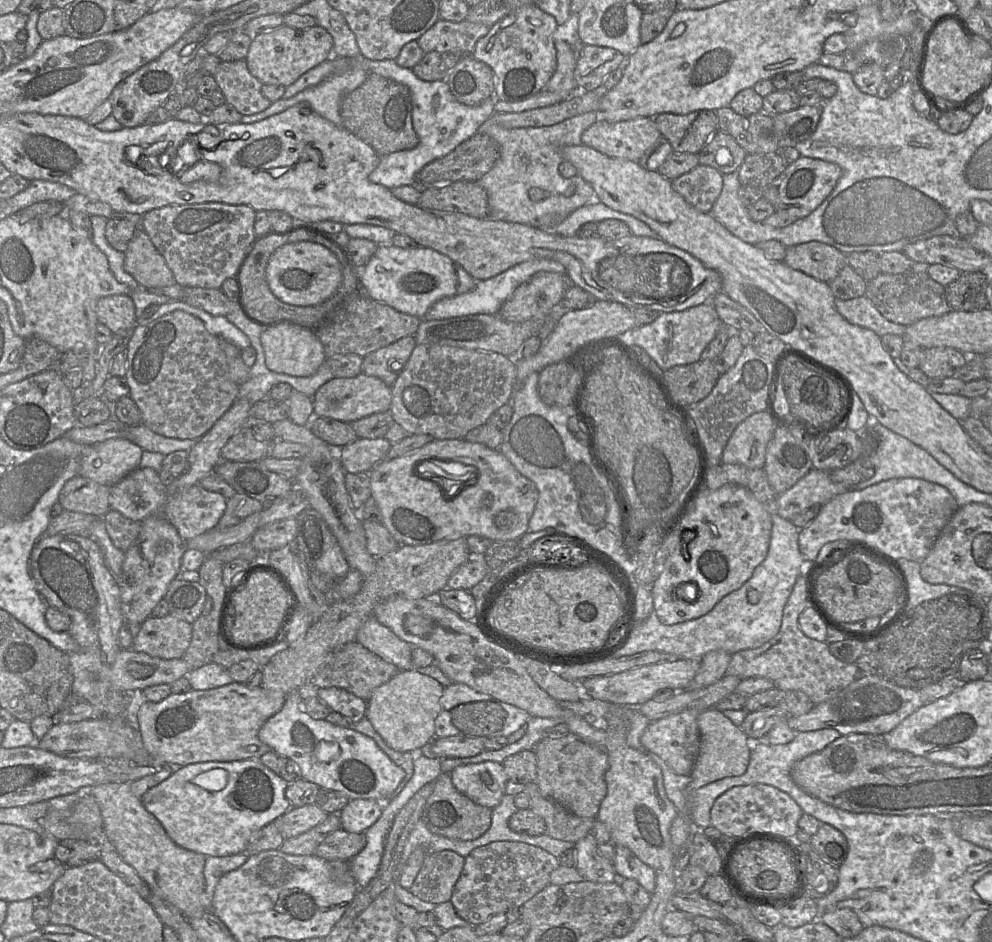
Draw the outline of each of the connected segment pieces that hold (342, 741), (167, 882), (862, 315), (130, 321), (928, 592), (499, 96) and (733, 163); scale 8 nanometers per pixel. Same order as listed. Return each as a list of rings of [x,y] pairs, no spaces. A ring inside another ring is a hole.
[[[299,689],[286,695],[282,709],[263,724],[258,736],[272,751],[292,760],[300,769],[301,778],[321,788],[341,792],[350,800],[388,800],[405,777],[404,770],[372,738],[351,728],[334,725],[326,719],[311,718],[302,707]]]
[[[131,782],[99,784],[88,790],[99,804],[102,828],[107,839],[120,857],[146,882],[151,893],[176,907],[187,919],[200,917],[207,912],[200,901],[205,890],[206,856],[173,842],[162,824],[133,794]]]
[[[865,296],[840,300],[835,299],[835,308],[849,323],[872,330],[882,337],[886,334],[903,336],[906,326],[896,324],[886,319]]]
[[[110,295],[98,300],[96,313],[98,321],[113,333],[130,328],[136,321],[133,299],[128,295]]]
[[[899,559],[899,563],[908,582],[908,610],[915,608],[923,602],[936,600],[949,593],[965,595],[962,588],[926,582],[920,574],[920,563],[917,561]]]
[[[536,4],[524,5],[503,17],[480,38],[472,54],[487,64],[496,78],[496,100],[515,102],[538,93],[550,80],[557,67],[553,34],[558,24],[555,18]]]
[[[717,130],[696,155],[700,165],[729,174],[738,171],[747,153],[732,136]]]

